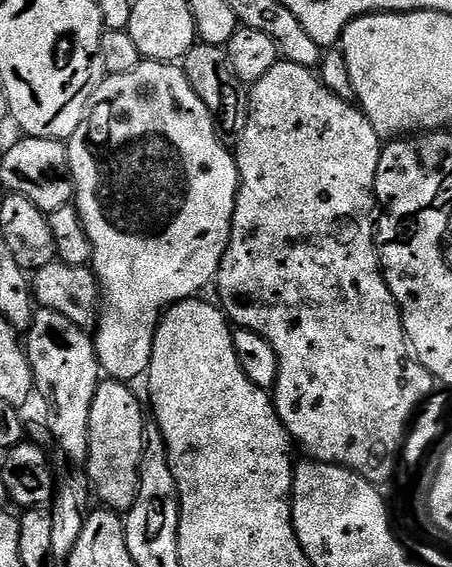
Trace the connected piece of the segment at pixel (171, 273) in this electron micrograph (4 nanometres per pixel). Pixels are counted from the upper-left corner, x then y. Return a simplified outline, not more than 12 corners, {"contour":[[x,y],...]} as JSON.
{"contour":[[180,64],[108,74],[68,138],[97,362],[149,372],[216,282],[241,182]]}

